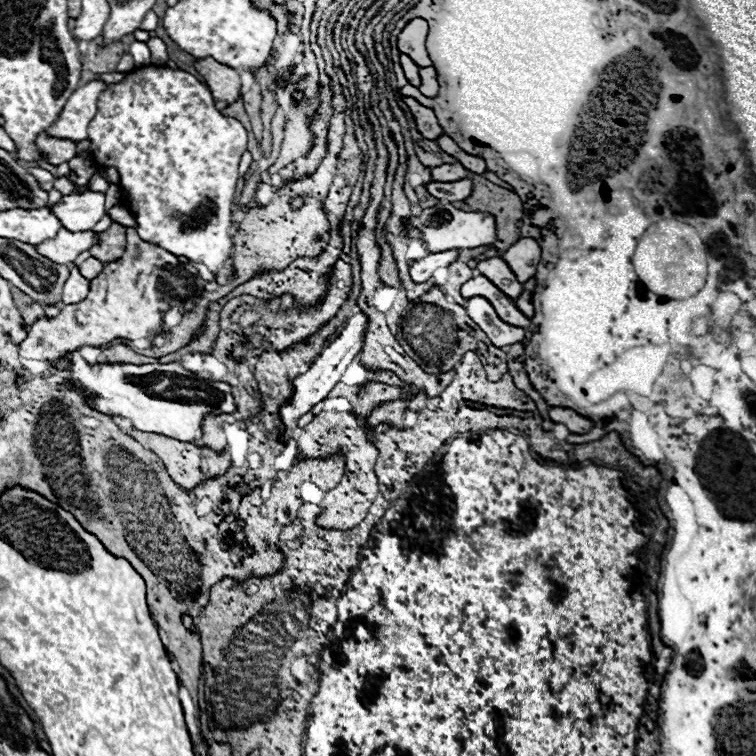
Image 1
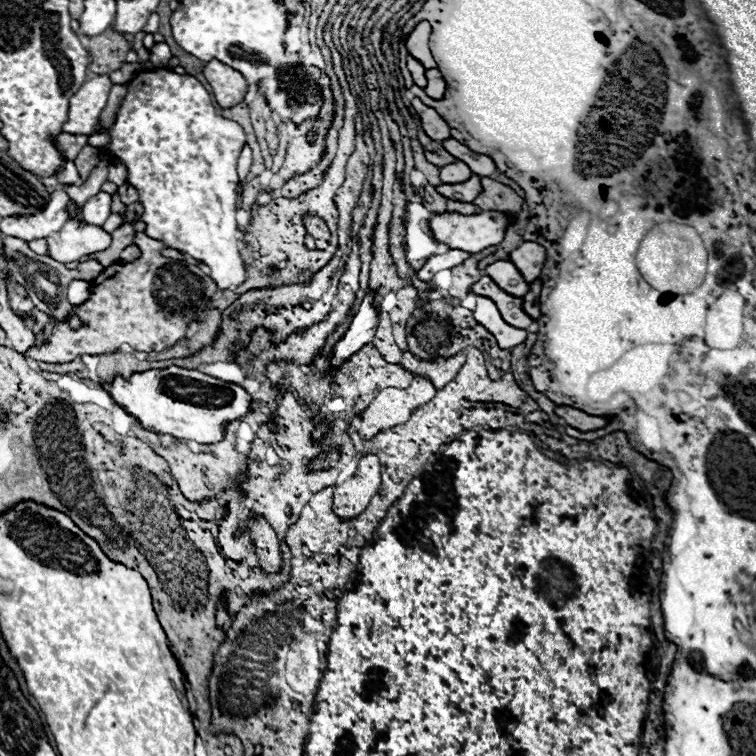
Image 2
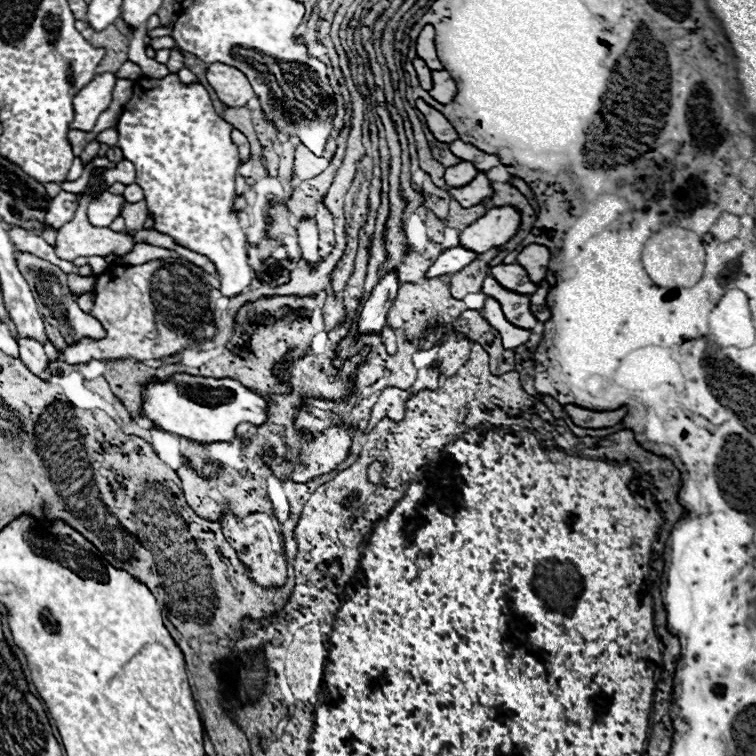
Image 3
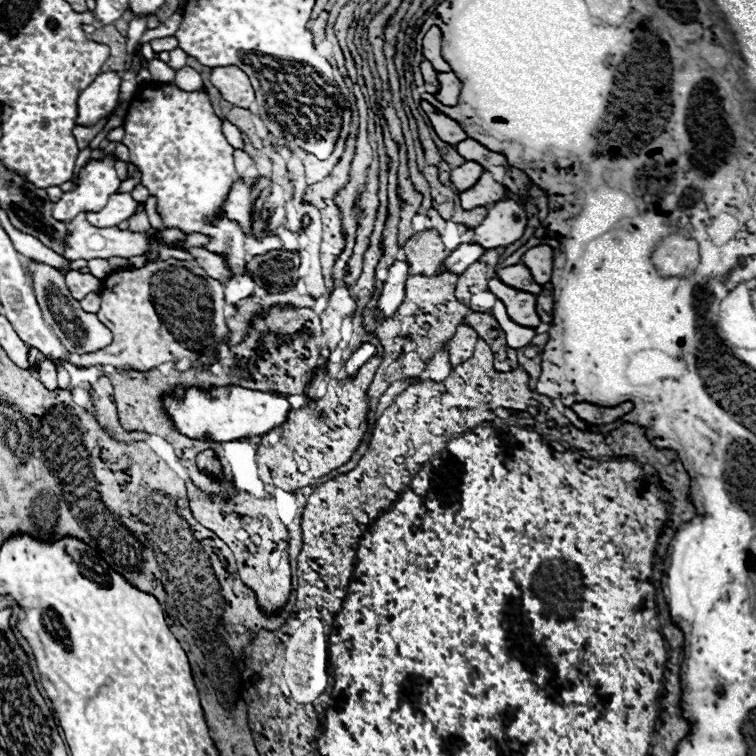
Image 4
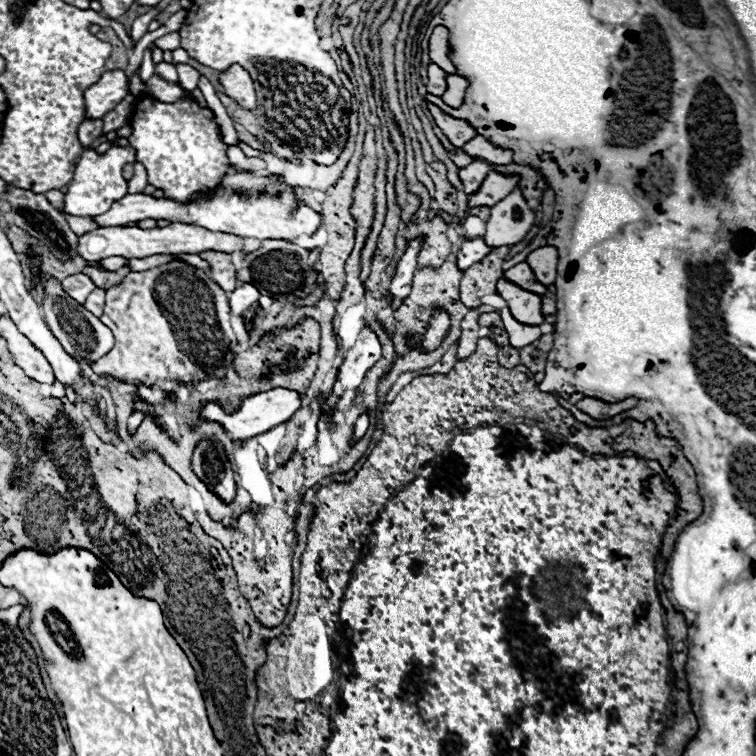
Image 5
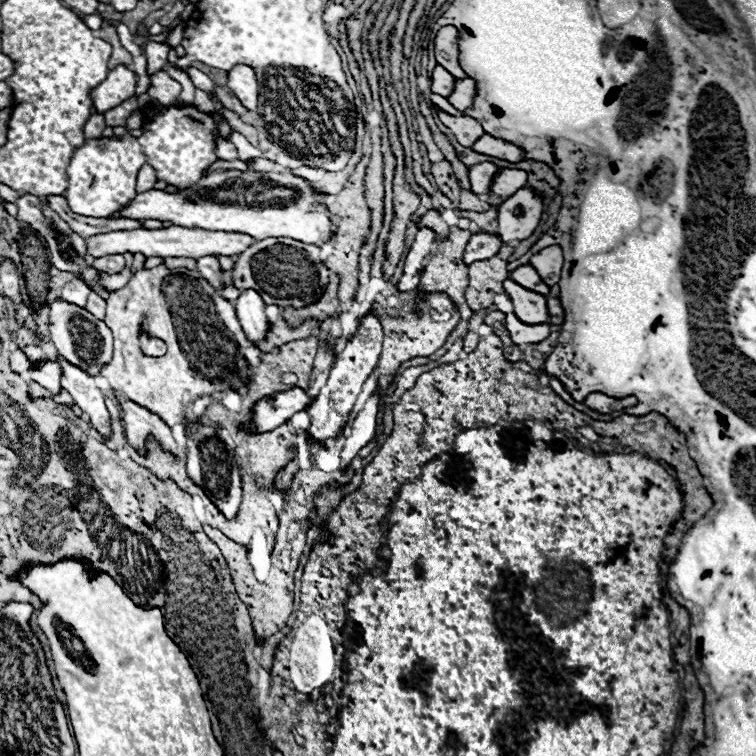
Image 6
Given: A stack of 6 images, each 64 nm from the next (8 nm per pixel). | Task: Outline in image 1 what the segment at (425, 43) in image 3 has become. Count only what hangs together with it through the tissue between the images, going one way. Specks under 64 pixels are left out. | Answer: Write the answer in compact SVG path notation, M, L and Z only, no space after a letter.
M414 18L410 20L402 32L398 34L398 50L402 54L408 54L412 58L414 64L418 66L424 66L424 64L432 64L432 60L428 58L428 52L426 52L426 34L428 34L428 22L422 20L422 18Z

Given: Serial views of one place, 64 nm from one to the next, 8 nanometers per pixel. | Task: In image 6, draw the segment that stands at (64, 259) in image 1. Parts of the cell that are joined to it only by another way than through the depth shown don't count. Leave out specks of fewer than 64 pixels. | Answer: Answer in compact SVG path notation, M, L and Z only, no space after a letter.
M170 226L170 228L158 228L158 230L148 230L148 228L136 228L136 230L114 230L114 232L104 232L104 234L94 234L84 240L86 242L86 252L94 258L108 256L108 254L142 254L144 258L150 256L186 256L186 258L200 258L208 254L222 254L222 256L232 256L244 252L252 240L250 236L238 234L238 232L208 232L200 228L184 228L184 226Z

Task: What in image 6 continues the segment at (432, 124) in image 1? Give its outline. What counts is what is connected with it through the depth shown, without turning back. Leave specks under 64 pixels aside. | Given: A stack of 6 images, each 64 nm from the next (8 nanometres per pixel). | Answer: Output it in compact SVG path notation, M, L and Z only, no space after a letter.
M434 108L434 110L436 110L438 120L440 120L446 128L452 130L456 142L458 142L460 146L464 146L464 148L470 148L470 146L474 144L474 140L484 134L480 122L472 120L470 116L450 116L450 114L442 112L440 108Z

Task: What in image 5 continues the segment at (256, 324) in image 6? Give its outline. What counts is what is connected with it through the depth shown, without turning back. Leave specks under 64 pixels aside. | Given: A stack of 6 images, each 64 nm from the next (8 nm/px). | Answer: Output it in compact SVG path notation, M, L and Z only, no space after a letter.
M244 282L244 284L236 286L234 292L228 292L228 302L230 302L232 312L236 312L240 318L244 318L244 322L250 322L252 306L256 306L256 302L258 302L258 290L256 290L256 286Z

